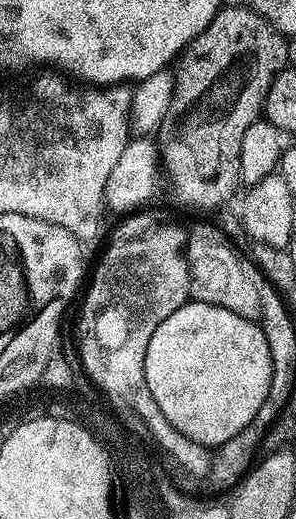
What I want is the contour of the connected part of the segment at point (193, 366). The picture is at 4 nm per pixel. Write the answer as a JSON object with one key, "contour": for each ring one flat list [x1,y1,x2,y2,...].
{"contour":[[187,301,180,309,176,309,176,313,172,313,172,317,164,317,164,321,156,325,156,333,152,333,152,341,148,341,148,353,144,357,144,377,148,377,148,389,152,389,152,397,156,397,156,405,160,405,160,413,168,417,168,421,177,431,184,433,184,437,192,441,217,449,222,446,222,443,236,437,259,412,260,405,268,395,269,381,272,379,272,357,269,356,268,341,265,340,263,328,255,320,245,319,216,305]]}

